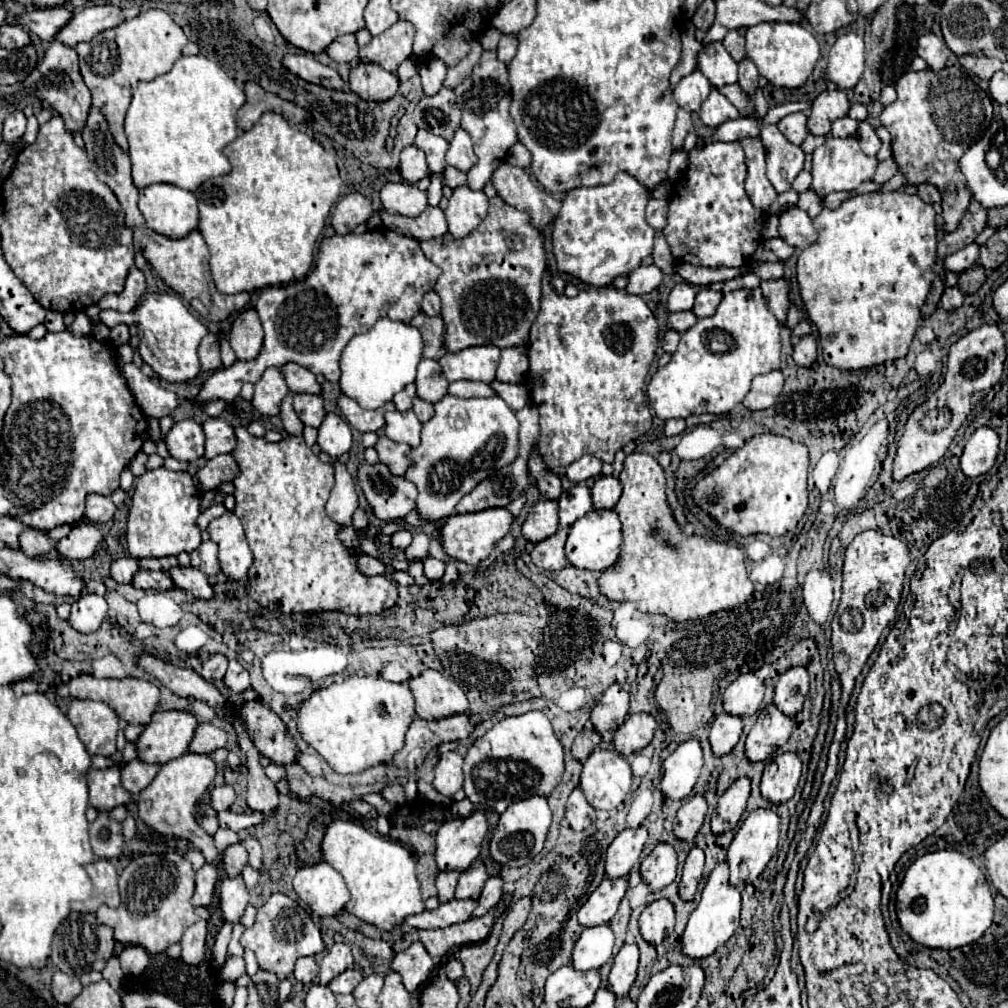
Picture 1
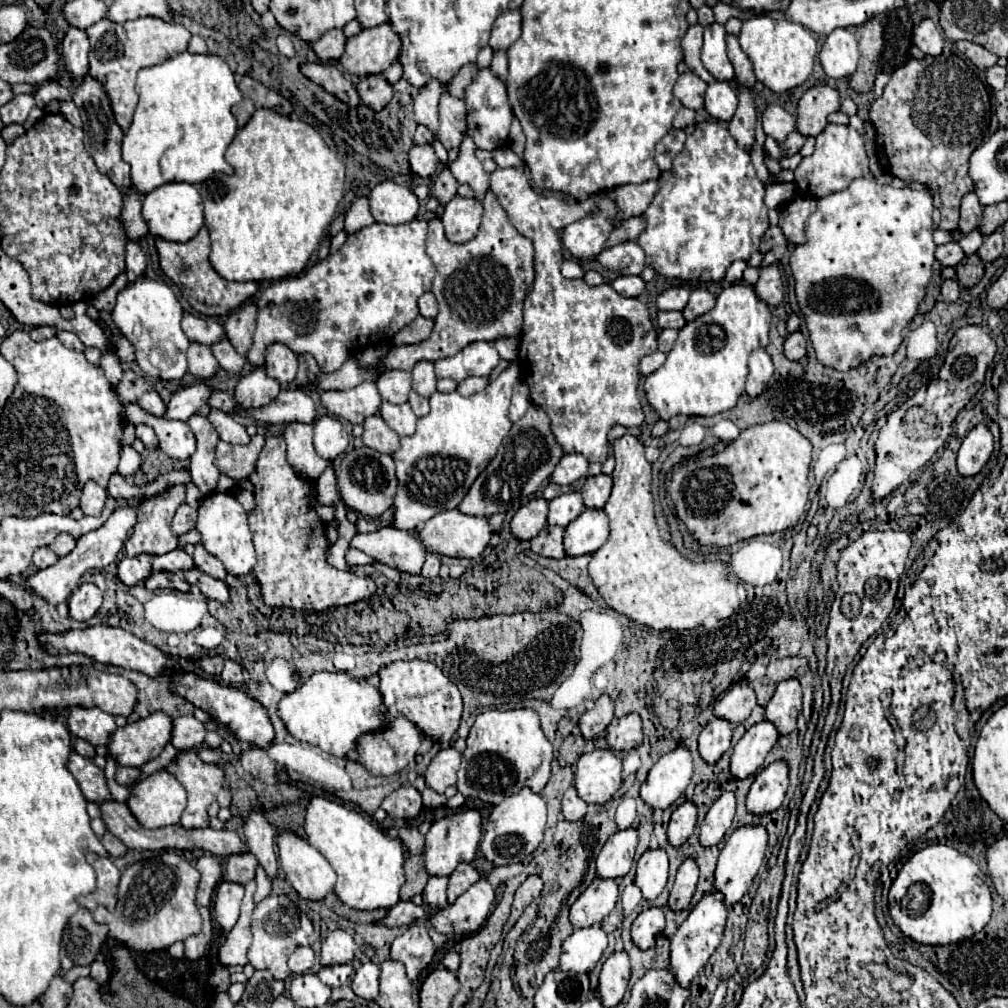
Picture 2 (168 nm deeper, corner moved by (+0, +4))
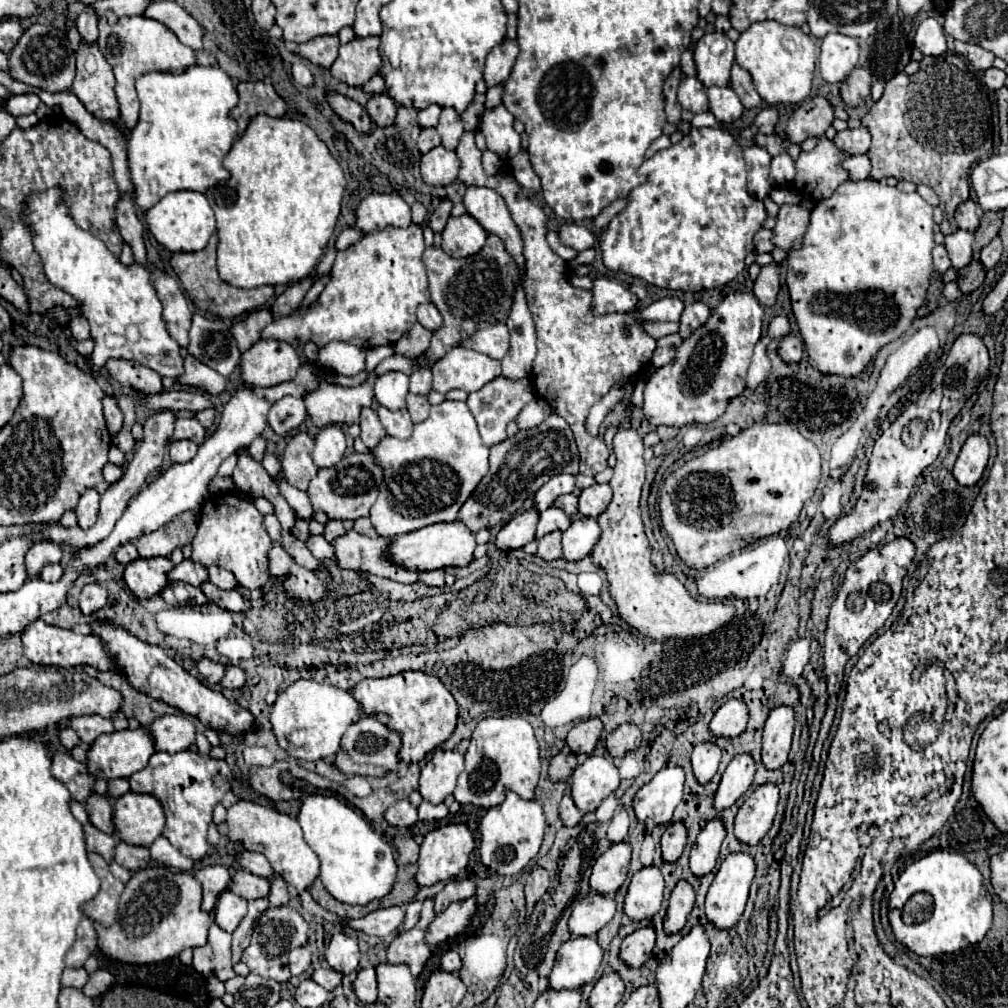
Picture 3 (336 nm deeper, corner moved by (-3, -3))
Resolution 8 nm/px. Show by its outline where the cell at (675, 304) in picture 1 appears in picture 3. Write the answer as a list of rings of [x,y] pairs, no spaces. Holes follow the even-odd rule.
[[[662,298],[652,302],[646,308],[636,308],[630,314],[638,320],[670,320],[670,322],[678,322],[680,314],[684,310],[684,304],[678,298]]]

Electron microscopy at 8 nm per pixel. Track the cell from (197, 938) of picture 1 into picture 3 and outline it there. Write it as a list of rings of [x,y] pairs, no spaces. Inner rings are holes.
[[[212,924],[208,942],[200,948],[194,948],[194,968],[206,978],[216,976],[222,982],[234,978],[236,974],[230,960],[230,934]]]

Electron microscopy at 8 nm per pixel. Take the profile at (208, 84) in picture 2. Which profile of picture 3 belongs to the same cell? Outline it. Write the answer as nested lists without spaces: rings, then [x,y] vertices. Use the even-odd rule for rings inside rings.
[[[194,66],[182,74],[172,72],[148,72],[136,80],[140,98],[140,120],[130,134],[128,164],[134,184],[134,200],[142,210],[150,210],[160,198],[176,190],[206,192],[210,186],[226,180],[230,174],[222,166],[232,140],[236,136],[236,122],[230,118],[230,110],[238,104],[236,88],[230,76],[220,66]]]

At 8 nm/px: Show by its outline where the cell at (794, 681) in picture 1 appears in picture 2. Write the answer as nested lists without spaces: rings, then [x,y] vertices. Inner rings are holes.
[[[785,679],[777,685],[777,691],[767,705],[765,717],[771,723],[777,723],[781,735],[787,735],[795,729],[797,715],[801,713],[801,699],[803,699],[803,691],[799,679]]]

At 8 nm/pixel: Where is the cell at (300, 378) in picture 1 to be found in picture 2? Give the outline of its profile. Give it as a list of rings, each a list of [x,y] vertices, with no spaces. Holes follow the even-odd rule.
[[[275,343],[265,353],[265,369],[273,379],[277,379],[283,387],[295,379],[297,373],[297,355],[289,351],[289,347]]]

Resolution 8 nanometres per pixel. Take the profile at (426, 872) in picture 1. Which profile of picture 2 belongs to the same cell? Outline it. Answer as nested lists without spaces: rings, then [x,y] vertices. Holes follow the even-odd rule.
[[[413,855],[405,861],[405,877],[407,877],[407,883],[405,883],[405,891],[401,891],[401,899],[409,901],[413,899],[413,895],[419,895],[423,891],[429,879],[423,855]]]

